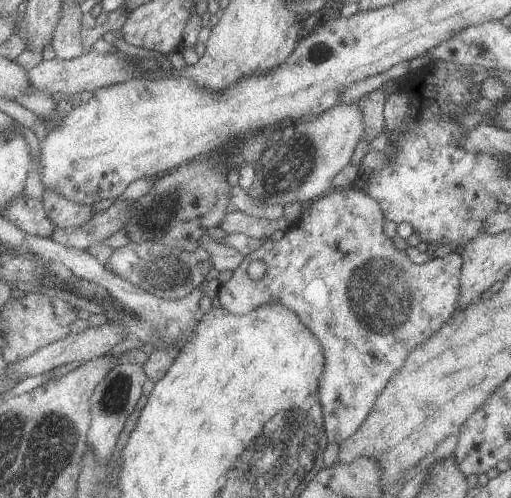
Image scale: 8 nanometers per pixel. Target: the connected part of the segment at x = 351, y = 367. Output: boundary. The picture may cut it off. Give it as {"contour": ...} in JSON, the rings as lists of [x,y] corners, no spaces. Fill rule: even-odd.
{"contour":[[[335,188],[309,202],[306,205],[305,212],[295,222],[290,224],[290,227],[283,234],[279,241],[271,241],[266,239],[264,243],[259,245],[256,250],[253,250],[249,254],[243,257],[243,260],[239,263],[239,266],[234,270],[234,275],[226,282],[219,284],[218,300],[220,306],[223,306],[225,310],[233,312],[233,314],[243,315],[249,311],[255,310],[263,306],[263,304],[269,304],[269,302],[279,302],[281,306],[285,306],[287,310],[293,310],[297,314],[299,320],[303,320],[303,326],[317,338],[321,350],[323,350],[323,358],[325,358],[325,364],[323,364],[323,372],[319,376],[319,382],[317,382],[317,400],[321,404],[321,412],[323,412],[324,430],[327,436],[327,442],[332,444],[338,444],[342,440],[349,438],[353,434],[365,417],[369,414],[377,396],[381,394],[381,390],[389,378],[393,376],[395,370],[399,370],[407,358],[407,354],[417,348],[419,344],[423,344],[425,340],[429,340],[431,334],[435,334],[443,323],[453,314],[455,308],[457,308],[457,296],[459,296],[459,278],[460,270],[462,266],[462,258],[458,252],[449,253],[443,257],[437,257],[435,259],[428,260],[427,262],[417,265],[411,262],[406,252],[403,250],[397,250],[395,244],[391,242],[391,239],[387,238],[381,230],[381,224],[384,222],[384,216],[381,212],[381,208],[377,201],[373,200],[371,196],[363,194],[360,191],[347,188]],[[251,260],[263,260],[267,264],[267,272],[261,280],[249,280],[245,268]]]}

